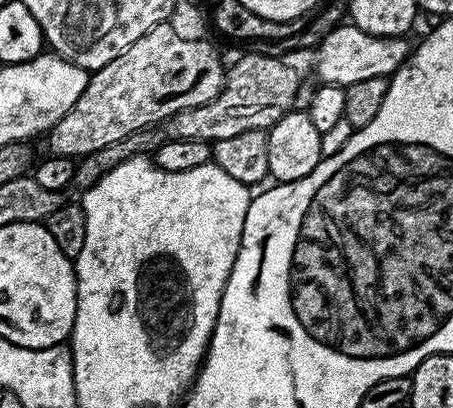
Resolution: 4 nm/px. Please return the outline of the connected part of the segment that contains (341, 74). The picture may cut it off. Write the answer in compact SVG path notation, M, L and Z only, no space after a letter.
M339 25L315 48L314 75L320 83L336 83L343 88L354 85L354 81L366 81L370 77L388 79L408 60L410 54L408 41L402 35L378 37L351 25Z

